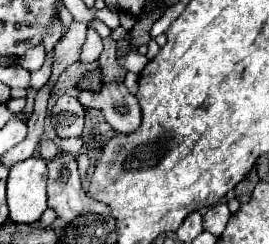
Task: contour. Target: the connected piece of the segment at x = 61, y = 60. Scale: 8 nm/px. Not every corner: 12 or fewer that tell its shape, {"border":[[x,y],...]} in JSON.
{"border":[[73,21],[54,48],[54,87],[80,55],[88,24]]}

